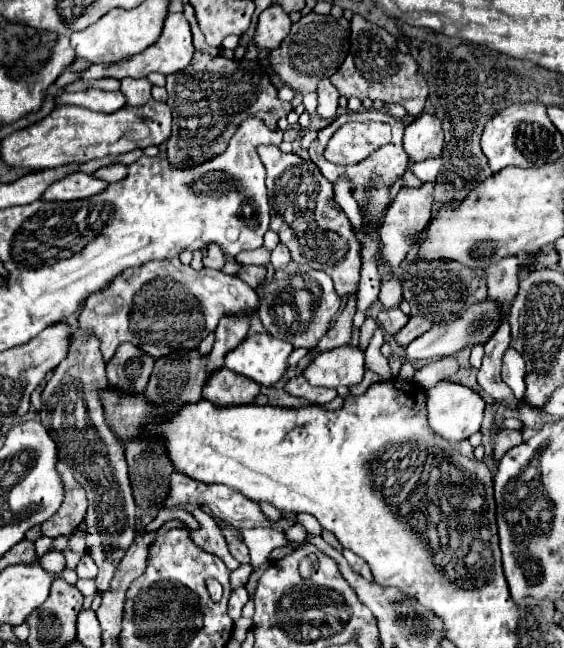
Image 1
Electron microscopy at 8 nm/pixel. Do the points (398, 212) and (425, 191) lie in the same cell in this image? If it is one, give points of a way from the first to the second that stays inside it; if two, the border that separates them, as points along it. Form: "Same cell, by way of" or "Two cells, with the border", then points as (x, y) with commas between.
Same cell, by way of (408, 198)

